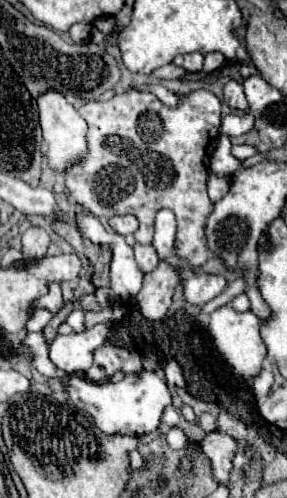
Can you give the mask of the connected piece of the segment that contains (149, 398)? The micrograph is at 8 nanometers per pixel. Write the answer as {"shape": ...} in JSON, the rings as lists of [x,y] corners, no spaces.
{"shape":[[[143,371],[143,375],[139,375],[139,377],[127,375],[119,383],[107,381],[107,383],[99,383],[99,385],[71,375],[69,381],[65,383],[65,387],[69,391],[71,401],[81,411],[91,415],[95,419],[95,425],[107,435],[119,433],[119,435],[141,437],[145,433],[151,433],[159,427],[163,409],[167,405],[171,405],[171,393],[165,385],[165,379],[153,371]]]}

